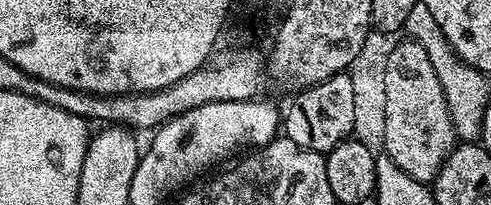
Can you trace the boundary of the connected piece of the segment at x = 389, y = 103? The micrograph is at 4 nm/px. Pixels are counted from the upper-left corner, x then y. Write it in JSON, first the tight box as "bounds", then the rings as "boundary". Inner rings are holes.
{"bounds":[382,39,458,186],"boundary":[[[403,39],[393,43],[386,63],[385,142],[382,152],[394,162],[394,166],[398,166],[398,170],[404,172],[409,181],[424,186],[435,180],[444,159],[456,147],[458,137],[442,85],[434,74],[430,54],[422,50],[417,40]]]}

